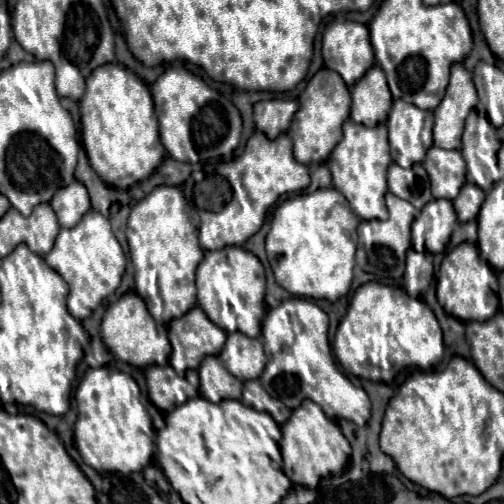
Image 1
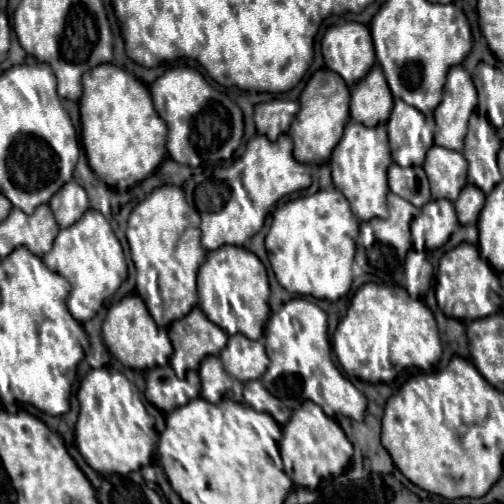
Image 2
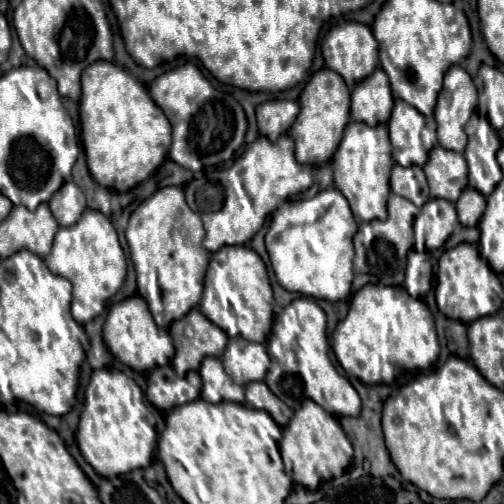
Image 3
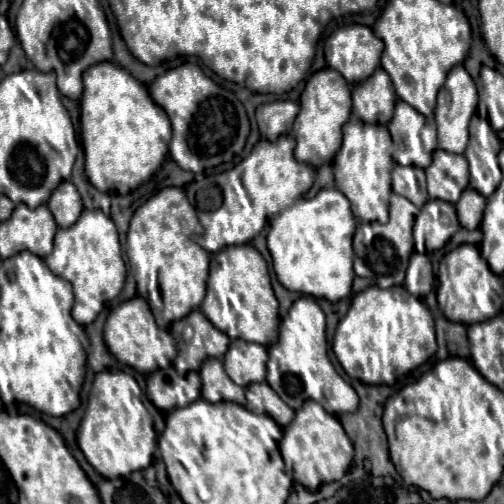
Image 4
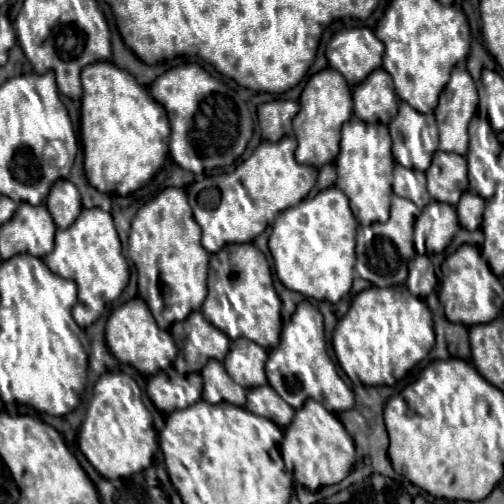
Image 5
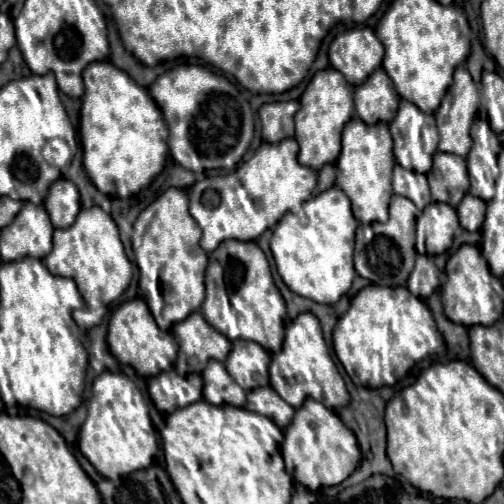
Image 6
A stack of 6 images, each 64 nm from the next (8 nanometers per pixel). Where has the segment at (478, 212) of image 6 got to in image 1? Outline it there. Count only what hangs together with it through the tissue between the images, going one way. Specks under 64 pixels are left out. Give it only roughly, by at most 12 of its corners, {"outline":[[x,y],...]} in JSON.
{"outline":[[464,184],[452,200],[460,222],[476,220],[484,192]]}

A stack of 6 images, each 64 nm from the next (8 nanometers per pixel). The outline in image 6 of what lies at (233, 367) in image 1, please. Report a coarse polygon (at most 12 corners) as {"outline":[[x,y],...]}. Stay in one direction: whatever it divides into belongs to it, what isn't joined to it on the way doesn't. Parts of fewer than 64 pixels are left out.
{"outline":[[234,340],[224,362],[246,390],[268,384],[270,354]]}

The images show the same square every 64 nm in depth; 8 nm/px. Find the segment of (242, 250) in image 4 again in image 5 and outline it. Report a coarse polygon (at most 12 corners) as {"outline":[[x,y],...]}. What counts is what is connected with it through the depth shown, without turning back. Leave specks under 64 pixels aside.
{"outline":[[252,244],[210,254],[204,318],[272,350],[282,302]]}

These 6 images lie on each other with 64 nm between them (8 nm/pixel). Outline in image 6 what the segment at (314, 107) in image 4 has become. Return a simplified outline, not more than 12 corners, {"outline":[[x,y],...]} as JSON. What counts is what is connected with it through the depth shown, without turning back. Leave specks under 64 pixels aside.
{"outline":[[334,68],[314,74],[294,116],[300,164],[340,156],[354,114],[352,86]]}

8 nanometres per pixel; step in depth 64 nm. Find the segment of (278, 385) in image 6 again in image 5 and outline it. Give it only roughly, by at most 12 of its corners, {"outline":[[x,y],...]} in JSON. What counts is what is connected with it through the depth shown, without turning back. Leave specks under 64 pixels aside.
{"outline":[[306,300],[270,352],[268,384],[292,408],[354,406]]}

